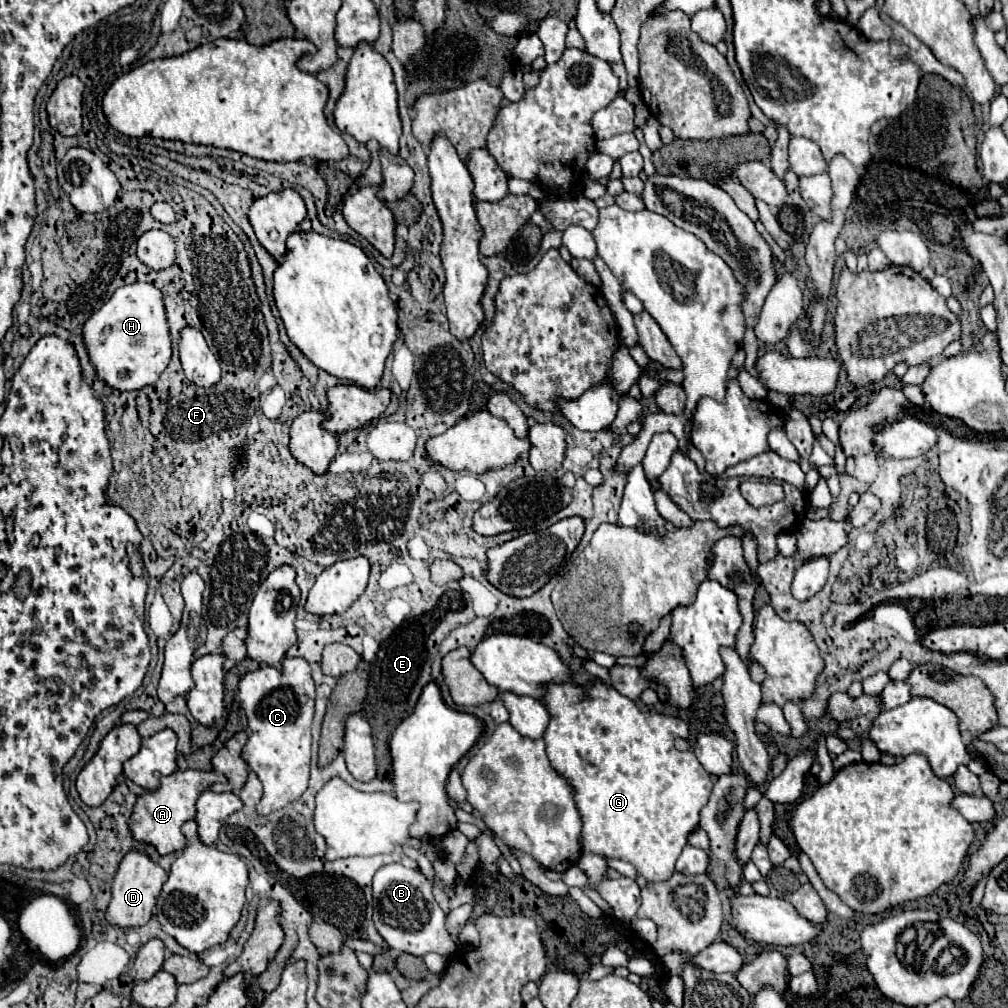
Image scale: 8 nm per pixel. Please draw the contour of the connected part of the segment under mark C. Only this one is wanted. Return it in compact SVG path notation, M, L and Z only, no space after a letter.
M285 658L281 670L261 666L255 672L247 672L239 680L237 700L247 716L247 744L243 746L243 760L257 774L263 784L263 796L255 810L259 816L267 816L289 802L297 800L309 782L311 764L311 720L315 684L311 680L309 664L303 658Z

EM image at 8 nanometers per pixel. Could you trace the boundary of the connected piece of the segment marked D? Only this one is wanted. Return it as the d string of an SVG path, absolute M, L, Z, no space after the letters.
M129 852L121 864L119 870L113 878L113 886L111 886L111 902L105 910L105 918L109 924L121 926L121 928L137 928L143 926L151 920L153 916L153 908L155 908L155 900L161 894L161 888L167 880L167 874L161 866L157 866L155 862L151 862L145 854L139 852Z

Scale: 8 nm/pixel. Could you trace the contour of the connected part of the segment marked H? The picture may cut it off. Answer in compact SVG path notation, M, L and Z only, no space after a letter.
M129 284L115 294L83 324L83 346L95 368L97 380L127 392L139 390L159 380L171 358L165 306L161 292L153 284Z

